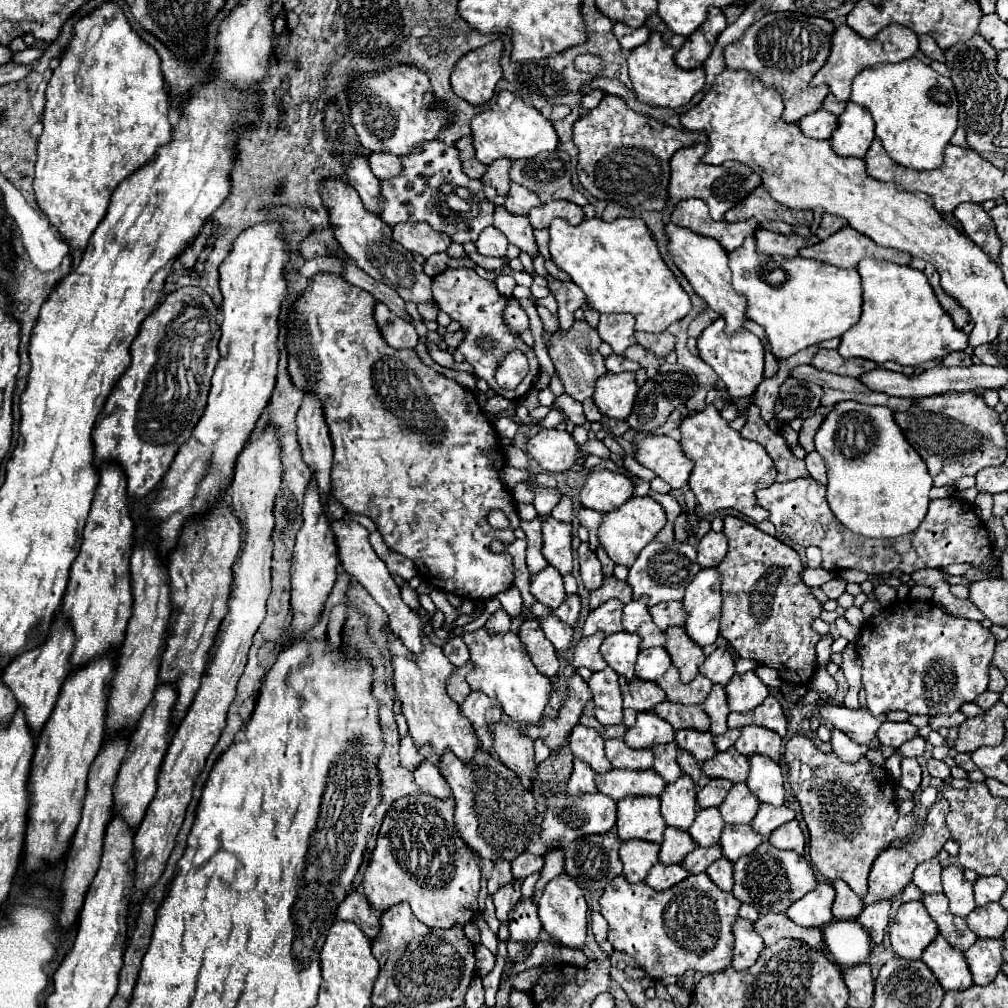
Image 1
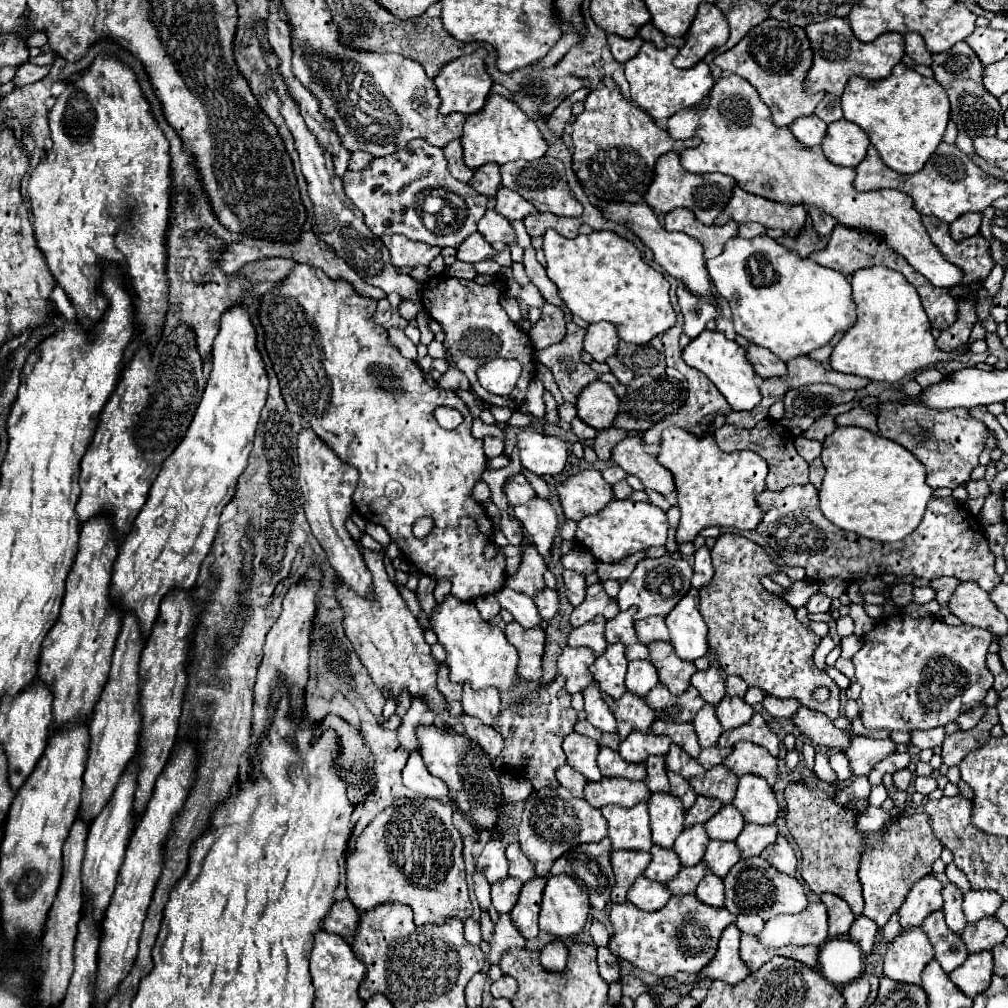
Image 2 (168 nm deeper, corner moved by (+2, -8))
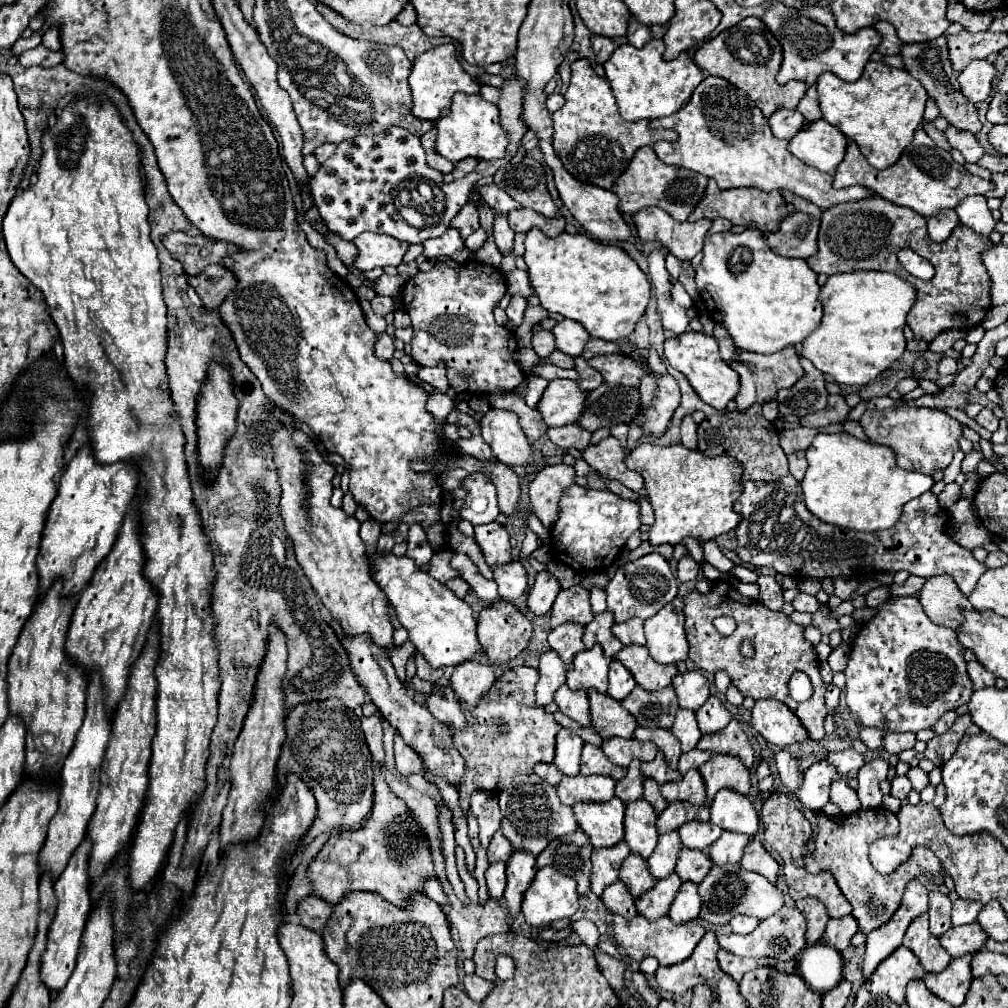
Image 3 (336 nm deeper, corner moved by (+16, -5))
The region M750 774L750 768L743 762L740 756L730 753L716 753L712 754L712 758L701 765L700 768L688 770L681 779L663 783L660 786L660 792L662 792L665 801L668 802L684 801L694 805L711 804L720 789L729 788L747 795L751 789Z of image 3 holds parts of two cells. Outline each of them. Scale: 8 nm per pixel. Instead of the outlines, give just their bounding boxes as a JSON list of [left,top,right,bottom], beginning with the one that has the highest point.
[[699,754,751,804],[660,768,707,805]]

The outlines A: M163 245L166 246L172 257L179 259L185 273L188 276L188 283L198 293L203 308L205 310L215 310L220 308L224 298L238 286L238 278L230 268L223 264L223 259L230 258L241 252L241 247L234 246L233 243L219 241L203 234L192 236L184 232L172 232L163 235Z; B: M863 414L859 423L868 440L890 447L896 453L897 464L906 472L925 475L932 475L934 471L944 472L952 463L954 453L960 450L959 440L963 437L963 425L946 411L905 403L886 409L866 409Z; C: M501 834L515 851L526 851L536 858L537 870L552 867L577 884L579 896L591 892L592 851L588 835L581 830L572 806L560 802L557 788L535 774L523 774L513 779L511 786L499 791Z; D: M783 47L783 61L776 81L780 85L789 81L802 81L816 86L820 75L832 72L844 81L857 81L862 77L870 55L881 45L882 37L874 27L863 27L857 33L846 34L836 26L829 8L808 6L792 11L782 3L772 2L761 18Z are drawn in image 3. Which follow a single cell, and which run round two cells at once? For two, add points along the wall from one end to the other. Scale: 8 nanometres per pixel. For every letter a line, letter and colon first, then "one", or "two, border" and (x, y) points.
A: two, border (222, 264), (212, 263), (198, 274), (188, 276)
B: one
C: two, border (579, 828), (571, 833), (555, 837), (537, 857)
D: one

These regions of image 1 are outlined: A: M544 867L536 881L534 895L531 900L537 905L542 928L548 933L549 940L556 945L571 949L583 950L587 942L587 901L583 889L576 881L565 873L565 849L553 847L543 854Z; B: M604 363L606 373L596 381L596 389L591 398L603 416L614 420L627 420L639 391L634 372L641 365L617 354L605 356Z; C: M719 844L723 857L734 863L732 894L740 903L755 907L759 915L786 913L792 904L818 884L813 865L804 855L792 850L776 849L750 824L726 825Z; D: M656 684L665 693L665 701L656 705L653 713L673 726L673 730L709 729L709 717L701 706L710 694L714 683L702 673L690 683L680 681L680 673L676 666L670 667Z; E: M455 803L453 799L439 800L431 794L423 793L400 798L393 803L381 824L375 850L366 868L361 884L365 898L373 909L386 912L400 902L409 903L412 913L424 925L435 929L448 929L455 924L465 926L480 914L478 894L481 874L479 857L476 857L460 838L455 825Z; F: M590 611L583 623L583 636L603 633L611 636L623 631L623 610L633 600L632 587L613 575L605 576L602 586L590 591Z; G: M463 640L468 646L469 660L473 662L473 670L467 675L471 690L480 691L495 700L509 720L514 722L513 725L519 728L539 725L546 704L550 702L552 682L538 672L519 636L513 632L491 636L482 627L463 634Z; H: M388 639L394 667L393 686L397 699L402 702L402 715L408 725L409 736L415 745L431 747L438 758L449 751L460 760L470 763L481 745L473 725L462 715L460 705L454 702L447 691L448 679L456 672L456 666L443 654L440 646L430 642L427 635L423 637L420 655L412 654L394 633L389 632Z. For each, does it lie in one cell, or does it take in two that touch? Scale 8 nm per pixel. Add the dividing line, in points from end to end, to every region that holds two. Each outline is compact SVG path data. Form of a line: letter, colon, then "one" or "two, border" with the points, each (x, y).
A: two, border (564, 873), (553, 877), (544, 886), (537, 904)
B: two, border (606, 371), (618, 372), (628, 370), (633, 372)
C: two, border (766, 841), (764, 840), (750, 853), (743, 854), (734, 863)
D: two, border (665, 699), (684, 704), (700, 705)
E: one
F: two, border (624, 604), (616, 598), (611, 598), (591, 609)
G: one
H: one

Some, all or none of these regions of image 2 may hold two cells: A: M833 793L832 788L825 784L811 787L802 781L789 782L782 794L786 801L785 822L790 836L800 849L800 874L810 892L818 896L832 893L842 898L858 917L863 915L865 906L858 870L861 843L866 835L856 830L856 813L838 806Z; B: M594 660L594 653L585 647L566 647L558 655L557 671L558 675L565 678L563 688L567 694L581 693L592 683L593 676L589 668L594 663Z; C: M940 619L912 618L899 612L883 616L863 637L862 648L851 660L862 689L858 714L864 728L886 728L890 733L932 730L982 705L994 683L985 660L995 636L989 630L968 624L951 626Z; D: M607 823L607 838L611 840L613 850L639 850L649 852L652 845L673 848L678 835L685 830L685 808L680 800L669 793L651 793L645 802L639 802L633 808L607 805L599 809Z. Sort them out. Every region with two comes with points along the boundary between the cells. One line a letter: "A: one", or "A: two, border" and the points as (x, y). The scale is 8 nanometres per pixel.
A: one
B: one
C: one
D: two, border (646, 801), (649, 823), (652, 844)

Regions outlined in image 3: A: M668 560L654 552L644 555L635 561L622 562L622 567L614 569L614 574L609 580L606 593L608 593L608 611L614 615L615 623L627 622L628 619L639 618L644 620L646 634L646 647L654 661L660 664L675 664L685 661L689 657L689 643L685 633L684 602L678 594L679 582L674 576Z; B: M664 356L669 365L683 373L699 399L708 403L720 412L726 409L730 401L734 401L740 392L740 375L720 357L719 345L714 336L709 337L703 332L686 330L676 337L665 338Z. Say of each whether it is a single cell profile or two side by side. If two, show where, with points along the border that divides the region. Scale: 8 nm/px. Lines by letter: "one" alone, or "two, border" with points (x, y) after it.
A: two, border (675, 598), (659, 609), (644, 620)
B: one

